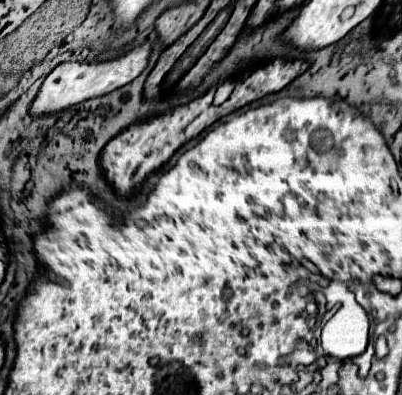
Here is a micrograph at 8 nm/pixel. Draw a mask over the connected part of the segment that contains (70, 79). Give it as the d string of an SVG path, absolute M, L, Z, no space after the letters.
M141 44L141 46L135 46L133 50L129 50L127 54L113 58L113 60L105 60L105 62L101 62L101 60L97 60L97 62L61 62L45 78L45 82L31 106L31 114L41 116L41 114L49 114L49 112L59 112L67 106L89 100L93 96L109 94L109 92L129 84L145 70L145 66L149 62L149 54L151 54L151 46Z

